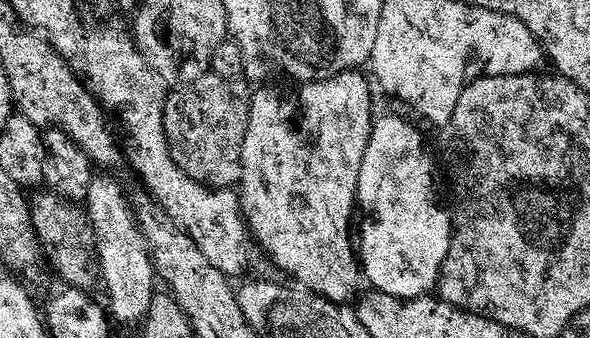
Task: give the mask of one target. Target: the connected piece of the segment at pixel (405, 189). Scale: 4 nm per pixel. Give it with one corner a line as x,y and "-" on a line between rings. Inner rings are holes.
381,117
374,120
371,127
371,135
367,139
367,151
363,151
363,163
359,163
359,183
357,184
357,205
359,206
359,221
361,217
361,241
359,237
359,265
363,270
366,282
370,281
372,288
378,293
395,295
396,297
424,297
437,284
437,277
441,274
443,259
447,255
449,240
453,234
453,218
450,210
441,206
437,198
437,189
433,186
433,161
429,158
429,149
421,138
421,133
409,121
401,117

